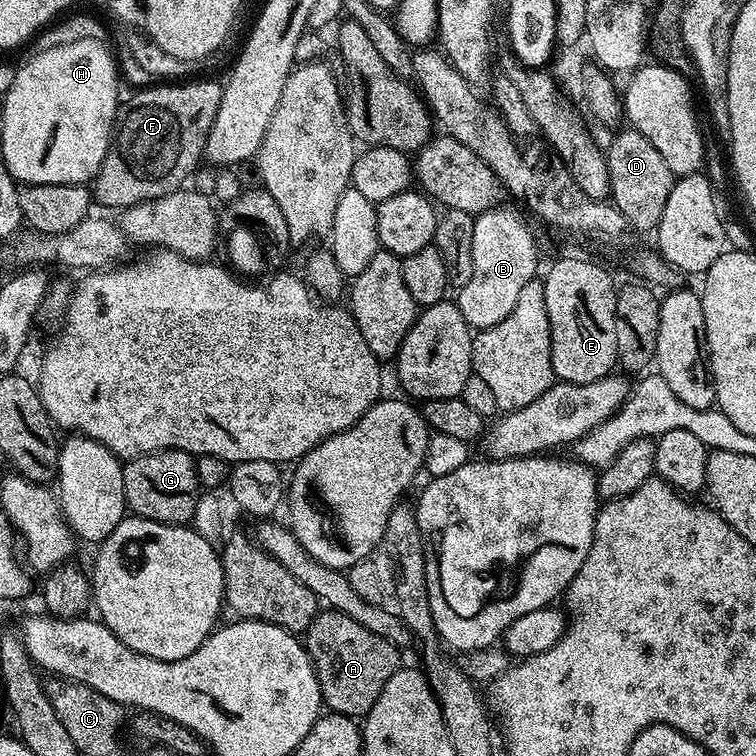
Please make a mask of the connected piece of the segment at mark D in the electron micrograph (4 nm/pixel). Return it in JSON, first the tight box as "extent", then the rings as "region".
{"extent":[606,126,677,233],"region":[[[631,126],[617,131],[606,151],[609,168],[609,190],[611,203],[626,218],[629,229],[640,232],[655,233],[658,222],[662,222],[662,210],[666,210],[666,198],[670,198],[670,190],[676,185],[677,176],[666,166],[662,154],[650,143],[646,134],[638,134]]]}

